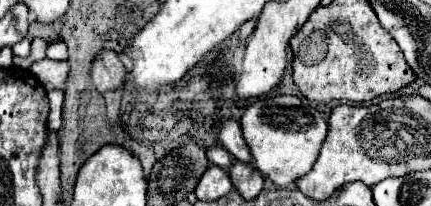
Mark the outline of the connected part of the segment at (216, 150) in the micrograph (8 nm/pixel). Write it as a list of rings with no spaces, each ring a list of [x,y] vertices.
[[[217,142],[217,144],[213,144],[213,146],[209,146],[209,148],[205,148],[207,150],[207,156],[209,156],[209,160],[215,164],[215,166],[219,166],[219,168],[223,168],[223,170],[229,170],[229,164],[231,164],[231,154]]]

